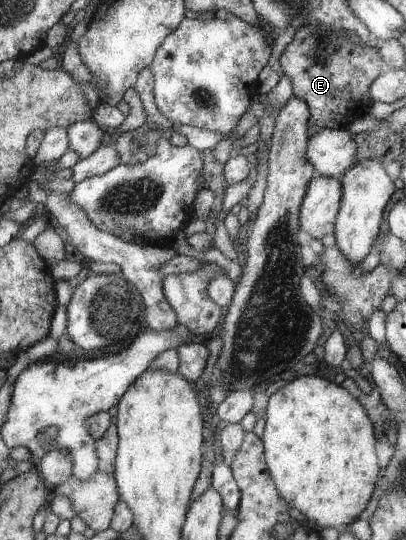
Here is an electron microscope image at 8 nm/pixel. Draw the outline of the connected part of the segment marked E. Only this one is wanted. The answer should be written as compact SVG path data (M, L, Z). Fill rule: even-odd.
M309 25L299 27L293 40L286 46L280 57L280 66L286 76L291 78L294 97L303 100L310 109L309 137L316 136L324 129L347 129L347 124L356 118L365 116L372 104L369 90L371 84L384 74L384 59L377 47L371 47L361 40L353 42L345 31L319 27L313 30Z

